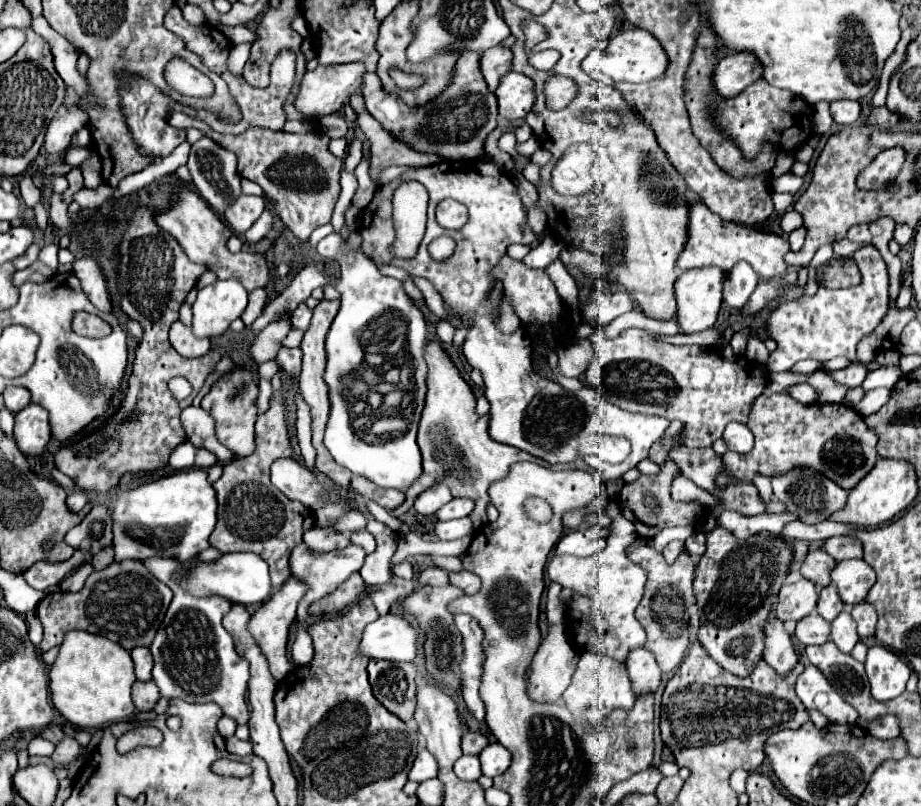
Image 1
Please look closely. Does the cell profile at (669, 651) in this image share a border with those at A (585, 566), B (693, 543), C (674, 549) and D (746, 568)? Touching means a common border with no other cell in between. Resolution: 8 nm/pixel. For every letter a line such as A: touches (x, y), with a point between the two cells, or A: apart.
A: touches (642, 596)
B: touches (691, 555)
C: touches (674, 560)
D: touches (693, 582)

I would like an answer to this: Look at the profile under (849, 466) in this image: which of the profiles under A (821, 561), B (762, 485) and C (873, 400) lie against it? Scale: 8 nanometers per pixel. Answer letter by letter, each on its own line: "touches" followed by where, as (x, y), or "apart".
A: apart
B: touches (761, 475)
C: touches (858, 412)

